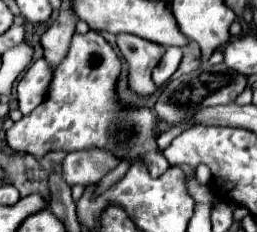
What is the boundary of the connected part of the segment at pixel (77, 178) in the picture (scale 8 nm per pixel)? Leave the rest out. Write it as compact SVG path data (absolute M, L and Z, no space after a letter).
M90 149L90 151L76 151L68 153L62 161L62 177L64 181L74 185L94 185L98 183L108 171L118 165L116 157L106 149Z

